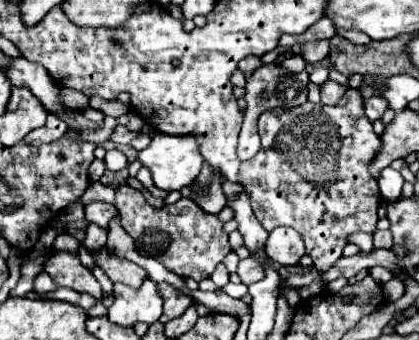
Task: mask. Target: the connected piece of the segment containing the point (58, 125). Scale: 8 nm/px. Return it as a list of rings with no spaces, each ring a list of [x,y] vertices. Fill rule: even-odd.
[[[49,115],[47,117],[47,123],[43,125],[43,127],[39,127],[37,131],[31,131],[23,141],[25,143],[31,143],[31,141],[35,141],[35,139],[39,139],[39,141],[49,141],[49,143],[53,143],[53,141],[57,141],[65,131],[67,131],[69,127],[67,127],[67,123],[63,121],[63,119],[57,119],[55,115]]]

